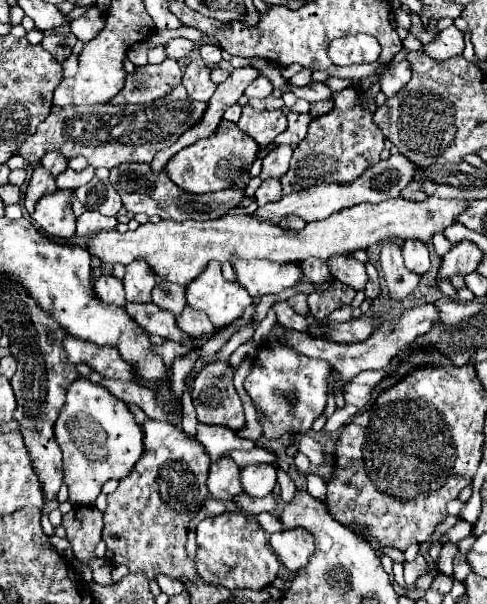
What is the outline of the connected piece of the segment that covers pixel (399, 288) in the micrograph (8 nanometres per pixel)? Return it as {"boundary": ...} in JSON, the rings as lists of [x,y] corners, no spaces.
{"boundary":[[[386,241],[386,245],[382,245],[380,265],[382,265],[386,287],[388,287],[388,297],[392,301],[406,299],[418,287],[418,283],[422,279],[422,275],[404,267],[398,243]]]}

